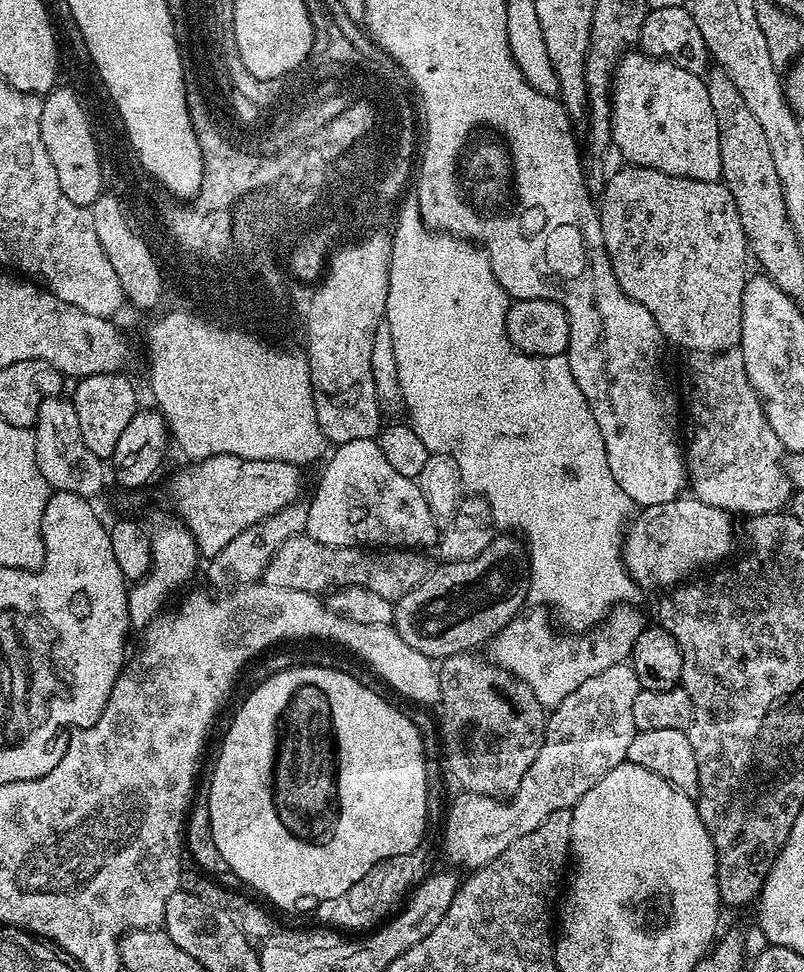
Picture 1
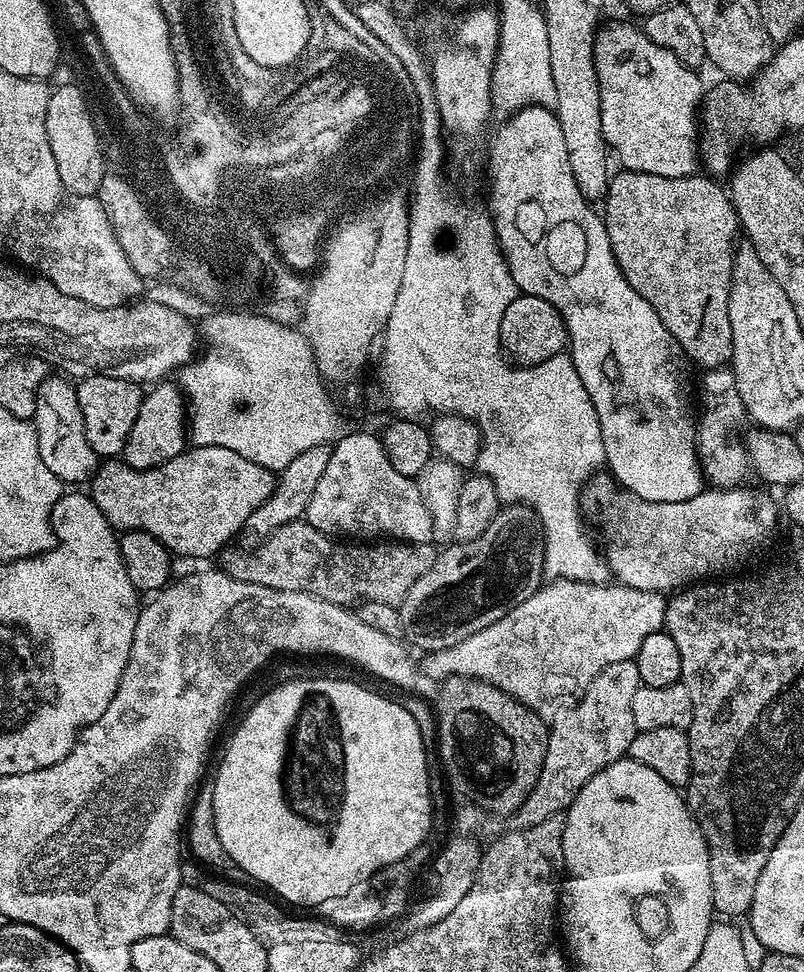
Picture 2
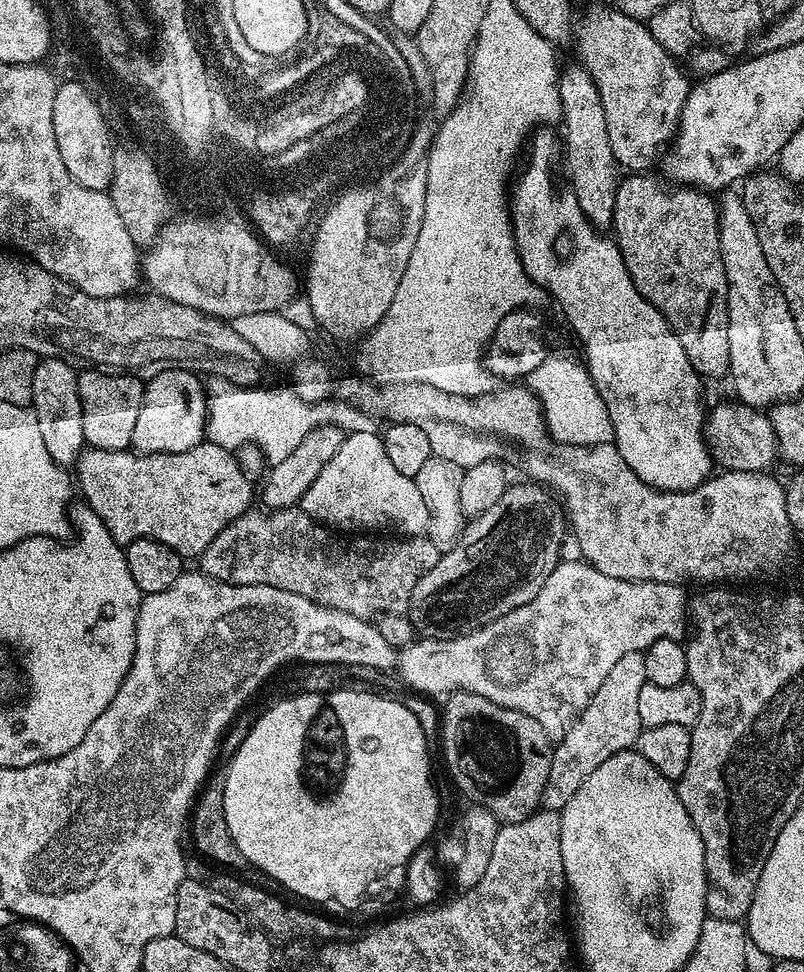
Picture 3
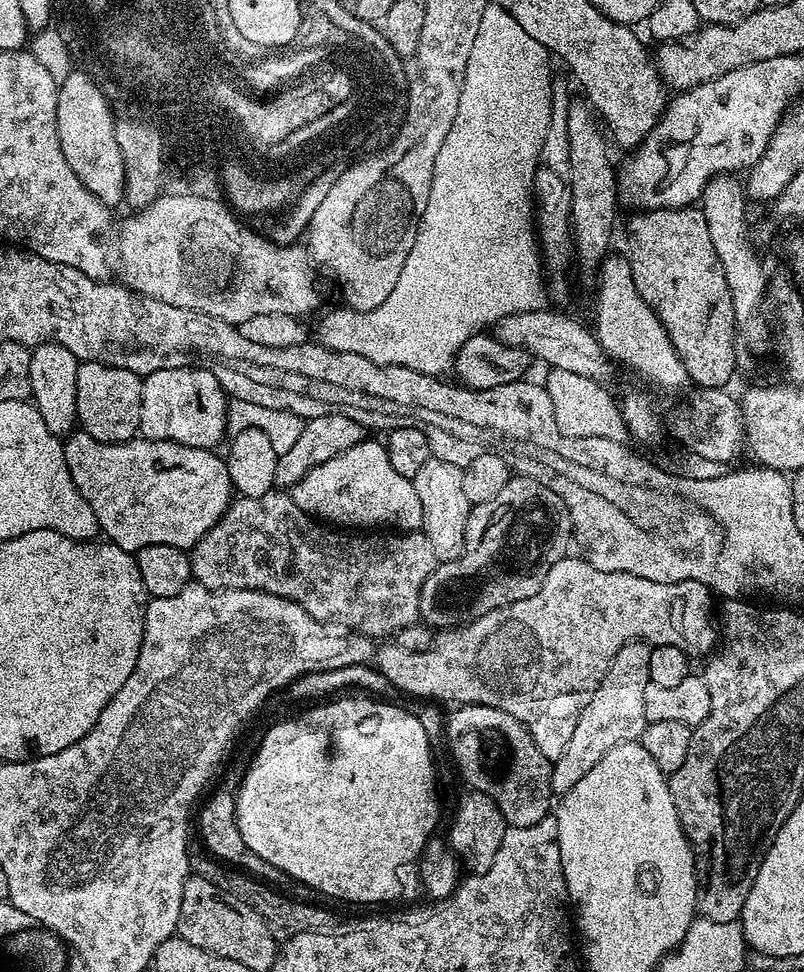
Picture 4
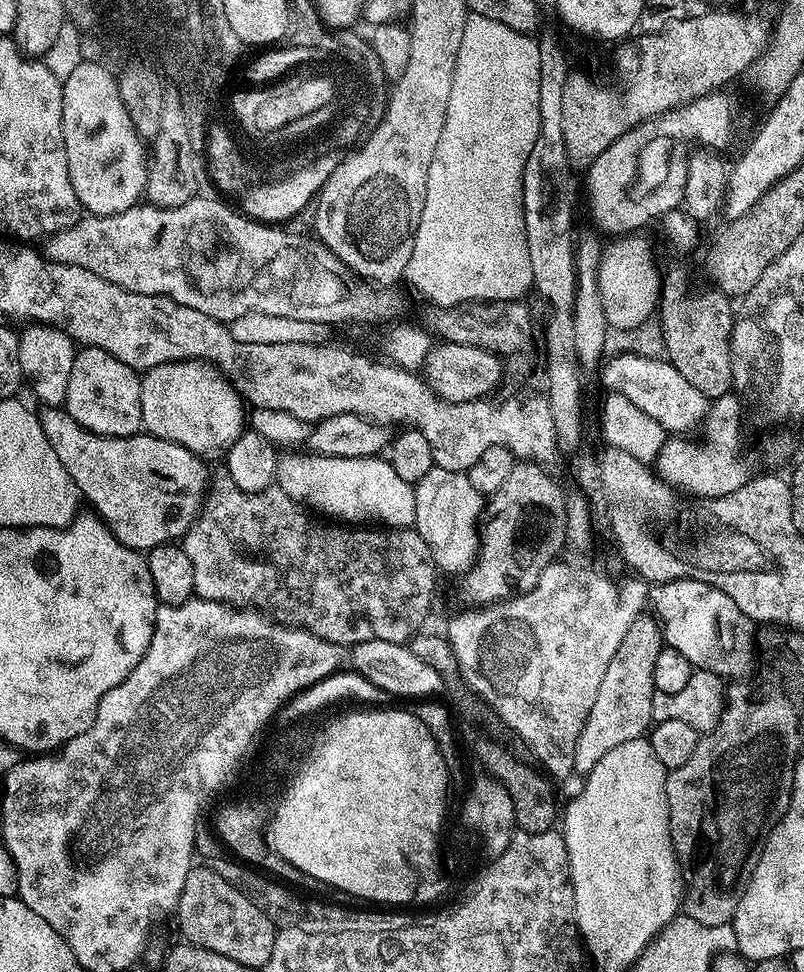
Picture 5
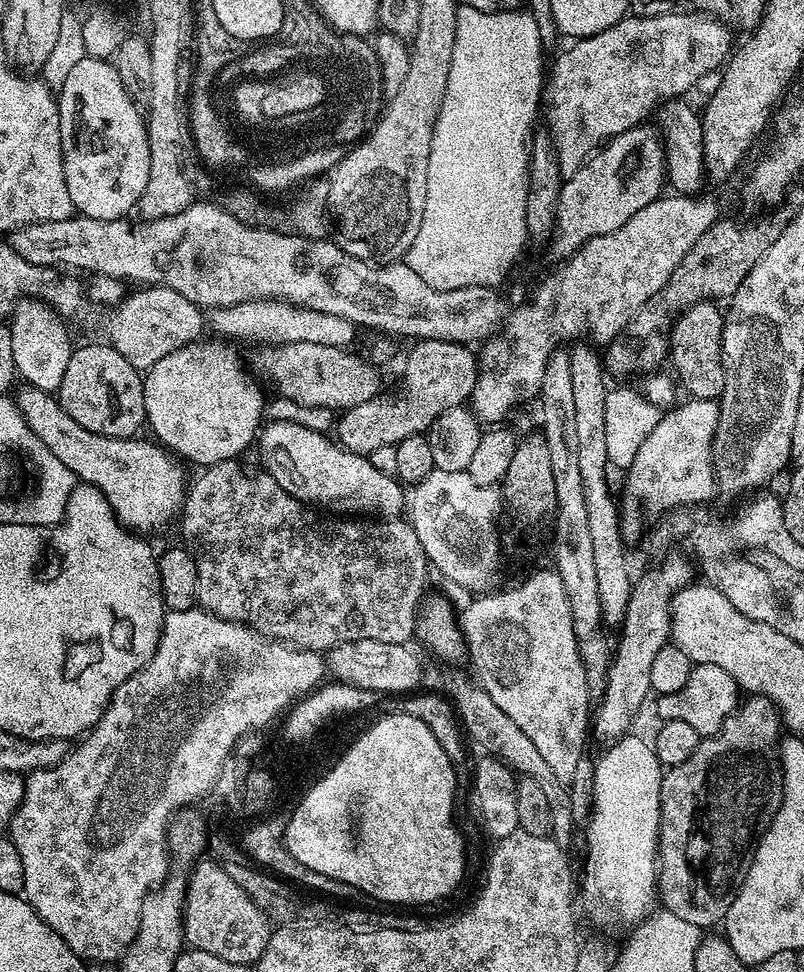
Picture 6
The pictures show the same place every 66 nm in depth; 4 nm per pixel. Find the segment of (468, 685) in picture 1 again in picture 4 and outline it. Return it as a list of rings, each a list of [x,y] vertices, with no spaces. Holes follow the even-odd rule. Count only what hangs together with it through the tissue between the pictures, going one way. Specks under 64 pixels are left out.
[[[466,704],[455,707],[445,721],[445,741],[452,760],[471,791],[486,793],[502,813],[505,823],[512,828],[536,826],[542,818],[551,815],[554,806],[552,790],[552,765],[545,755],[538,750],[533,736],[513,715],[506,714],[500,708]]]

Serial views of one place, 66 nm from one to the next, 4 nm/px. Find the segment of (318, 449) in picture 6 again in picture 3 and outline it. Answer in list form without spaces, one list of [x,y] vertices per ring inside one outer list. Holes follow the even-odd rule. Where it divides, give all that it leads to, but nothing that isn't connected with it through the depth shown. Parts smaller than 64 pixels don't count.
[[[375,431],[347,433],[342,446],[338,446],[338,454],[322,466],[322,474],[314,478],[298,507],[316,523],[344,534],[422,536],[427,533],[430,522],[426,501],[415,479],[398,474],[386,454],[383,439]]]

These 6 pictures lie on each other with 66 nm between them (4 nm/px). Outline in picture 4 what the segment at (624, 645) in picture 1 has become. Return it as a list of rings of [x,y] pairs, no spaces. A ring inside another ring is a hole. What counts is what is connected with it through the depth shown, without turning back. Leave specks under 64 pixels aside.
[[[569,554],[563,560],[554,562],[554,566],[550,566],[550,574],[546,574],[546,582],[542,582],[542,590],[538,590],[538,594],[534,594],[534,598],[522,598],[522,602],[514,602],[510,606],[490,610],[490,614],[482,614],[482,618],[478,618],[474,622],[461,624],[459,628],[441,631],[433,639],[432,647],[421,652],[402,650],[395,642],[385,643],[384,645],[388,645],[381,652],[379,649],[375,653],[374,664],[385,681],[388,679],[394,687],[409,692],[407,695],[412,698],[427,698],[432,702],[453,700],[452,704],[456,706],[481,704],[482,706],[496,707],[502,709],[502,711],[510,710],[510,715],[513,715],[516,719],[520,716],[528,716],[530,712],[534,712],[534,716],[536,716],[538,708],[542,708],[544,712],[546,710],[576,710],[576,717],[582,718],[582,710],[586,710],[586,702],[590,702],[590,698],[594,698],[594,690],[598,690],[614,654],[618,654],[618,650],[622,650],[622,646],[628,644],[631,640],[642,640],[653,646],[658,644],[678,646],[678,650],[685,652],[689,658],[707,657],[718,644],[718,628],[714,623],[712,599],[714,599],[713,593],[708,585],[702,582],[694,582],[693,580],[670,582],[669,584],[666,582],[650,582],[650,578],[638,578],[634,574],[626,574],[625,572],[594,570],[594,566],[587,564],[579,555]]]

